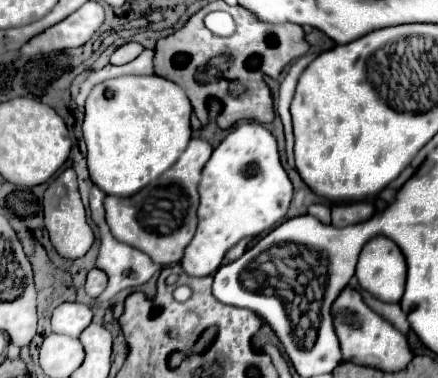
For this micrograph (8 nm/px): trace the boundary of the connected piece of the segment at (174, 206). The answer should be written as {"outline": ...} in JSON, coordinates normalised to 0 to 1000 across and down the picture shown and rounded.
{"outline":[[[436,365],[413,418],[372,466],[349,476],[322,508],[295,524],[244,519],[240,577],[249,587],[253,619],[272,640],[285,640],[290,651],[304,651],[340,672],[340,683],[349,683],[349,693],[368,704],[404,698],[418,683],[418,661],[441,630],[450,603],[450,566],[445,566],[454,545],[450,487],[468,429],[482,418],[482,402],[486,402],[486,386],[473,370]]]}

